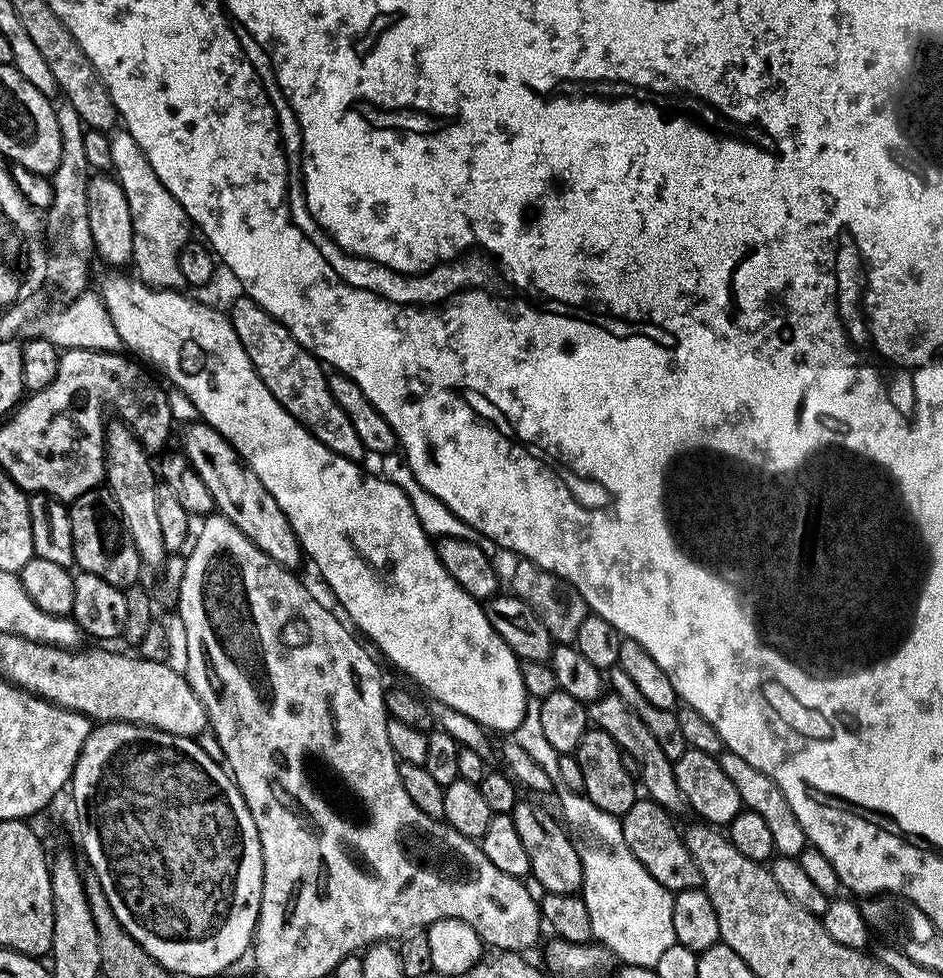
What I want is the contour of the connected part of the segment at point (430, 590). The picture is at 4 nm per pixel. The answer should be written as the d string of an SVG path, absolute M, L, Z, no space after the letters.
M108 270L108 273L104 276L104 281L100 284L100 288L98 287L98 295L104 301L106 310L110 314L111 331L114 333L115 339L117 336L129 348L127 351L133 357L139 358L145 365L151 366L150 364L153 364L178 391L185 392L188 395L189 402L196 407L196 412L200 415L197 417L203 423L209 424L214 430L218 430L218 434L222 434L222 438L226 438L226 442L230 442L230 446L234 446L234 450L240 455L241 460L247 464L248 468L254 474L258 474L258 482L262 482L262 486L266 486L266 490L270 490L270 494L274 494L274 502L278 502L278 506L282 506L282 514L286 514L294 534L300 540L300 547L304 549L305 557L316 563L321 578L328 583L329 590L336 595L337 602L344 607L345 613L343 612L343 615L350 621L351 627L361 637L369 636L376 643L377 649L375 648L375 651L377 653L380 651L398 671L405 672L413 680L411 683L417 689L425 688L425 690L420 690L427 693L435 703L445 704L470 718L474 718L485 730L491 730L493 733L495 733L494 731L508 732L508 734L515 733L516 727L522 722L524 711L528 709L528 700L522 686L520 661L516 659L516 655L512 653L510 646L506 646L506 642L502 642L502 638L498 638L494 626L490 626L490 622L484 613L483 603L475 600L470 594L466 594L466 590L462 590L462 586L458 586L458 582L449 574L446 566L442 566L442 562L436 553L436 545L431 539L428 541L428 536L424 533L423 526L420 525L420 516L416 513L411 498L398 485L391 484L388 480L379 480L376 476L363 476L360 473L361 465L357 461L347 460L338 454L334 454L329 448L322 446L322 442L318 442L318 438L314 438L309 434L280 405L278 398L274 398L274 394L270 394L270 390L266 390L266 386L262 382L262 378L258 378L250 358L246 358L246 350L242 350L242 342L238 342L238 334L234 334L234 326L225 313L223 316L218 309L211 308L208 304L199 304L198 301L183 296L185 294L183 291L170 288L152 288L149 284L143 284L135 275L129 274L127 276L126 273L127 271L124 270Z

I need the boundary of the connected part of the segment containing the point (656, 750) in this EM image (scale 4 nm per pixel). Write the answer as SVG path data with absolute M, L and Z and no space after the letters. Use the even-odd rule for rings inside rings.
M601 694L587 705L588 718L591 727L606 730L606 734L610 734L610 738L614 738L614 742L618 742L621 752L630 754L630 758L634 758L640 767L640 775L638 784L641 789L646 791L647 799L660 804L666 811L679 814L685 811L686 805L682 798L682 790L678 790L678 782L674 778L674 761L666 758L666 754L662 754L662 749L658 747L658 742L652 735L650 730L646 730L646 726L642 726L642 718L638 718L638 714L634 714L634 710L630 710L630 706L626 706L626 702L622 702L622 698L618 698L614 694Z

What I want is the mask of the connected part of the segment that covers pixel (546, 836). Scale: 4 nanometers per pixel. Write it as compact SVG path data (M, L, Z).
M521 799L516 809L511 812L514 827L522 837L522 846L526 846L526 854L530 858L530 876L541 884L544 892L554 894L579 893L584 887L582 878L582 862L580 861L580 848L572 845L572 840L567 836L565 825L556 820L540 804L531 804L530 801Z

